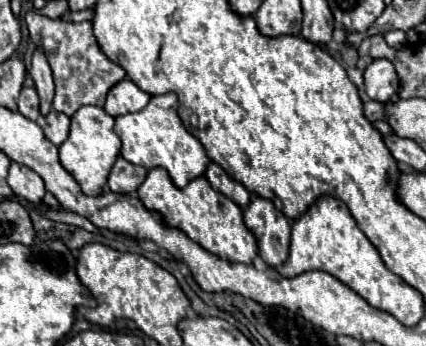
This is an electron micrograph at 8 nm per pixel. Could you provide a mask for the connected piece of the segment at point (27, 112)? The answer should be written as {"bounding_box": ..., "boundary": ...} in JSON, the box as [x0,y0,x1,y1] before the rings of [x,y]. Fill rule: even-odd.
{"bounding_box":[17,87,39,121],"boundary":[[[33,87],[21,89],[17,105],[19,105],[19,113],[25,115],[27,119],[35,121],[39,117],[39,97],[37,97],[37,91]]]}

